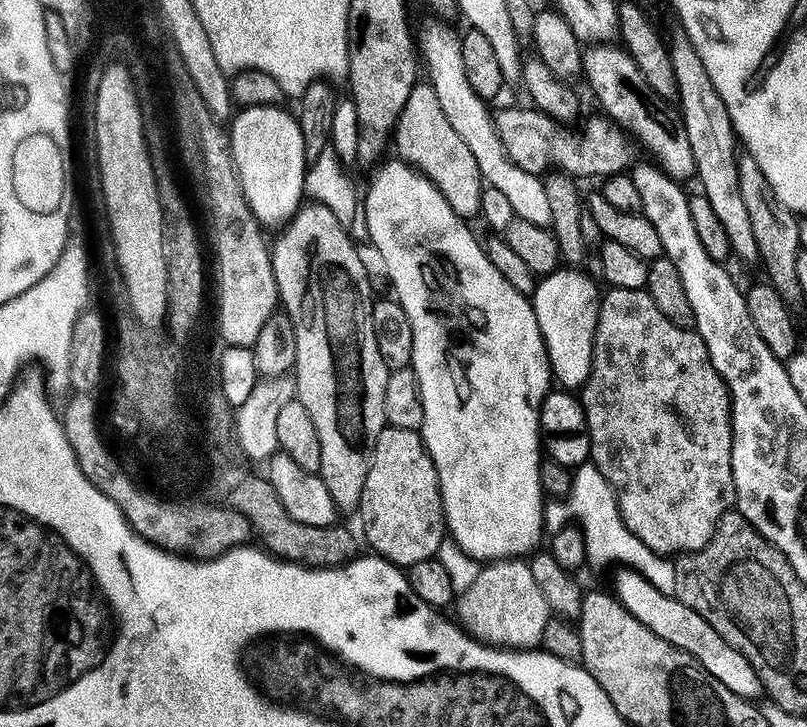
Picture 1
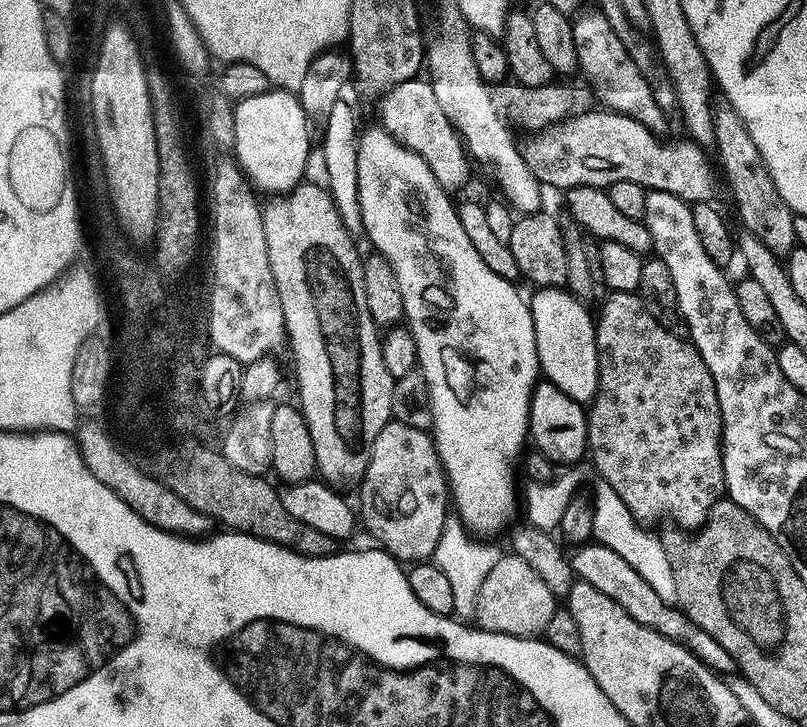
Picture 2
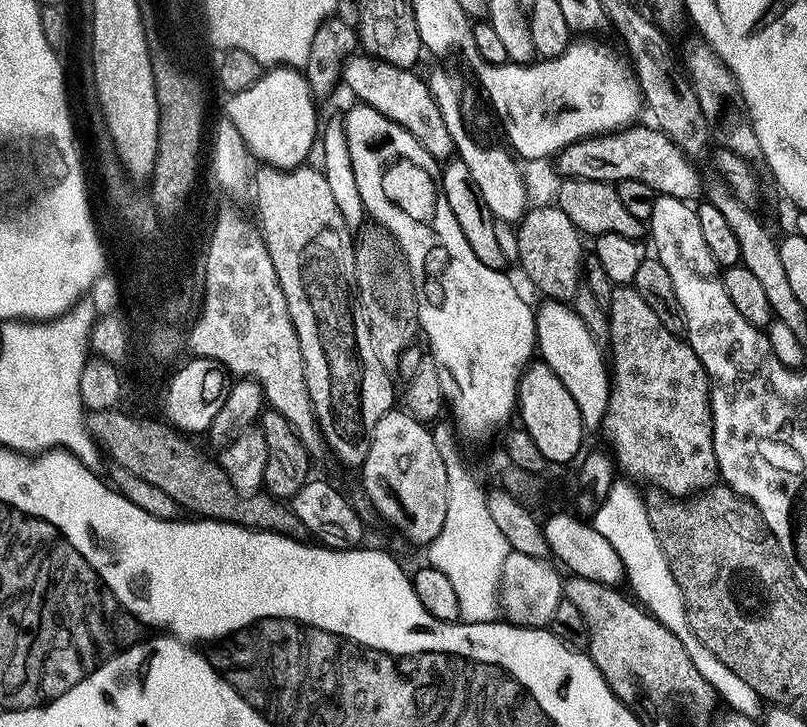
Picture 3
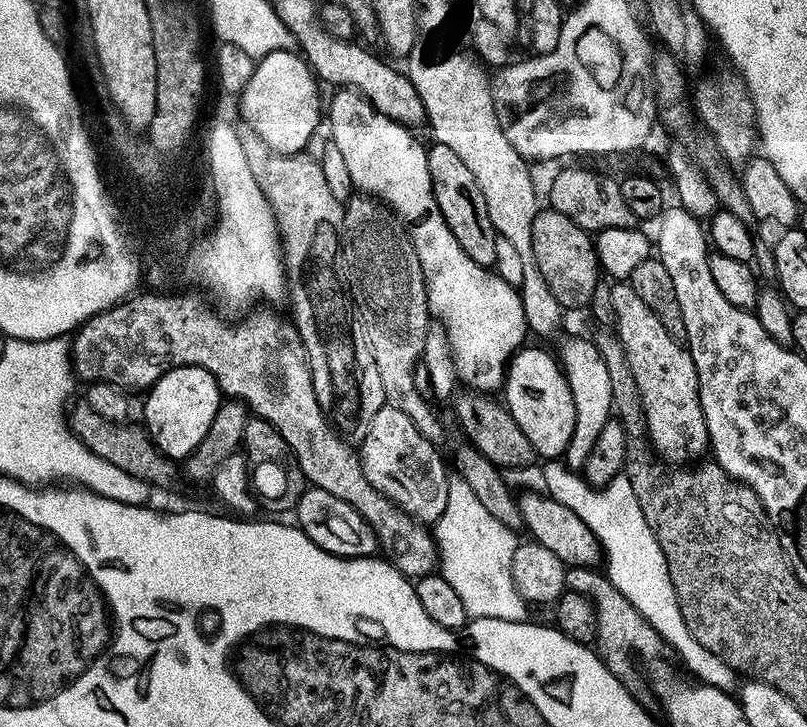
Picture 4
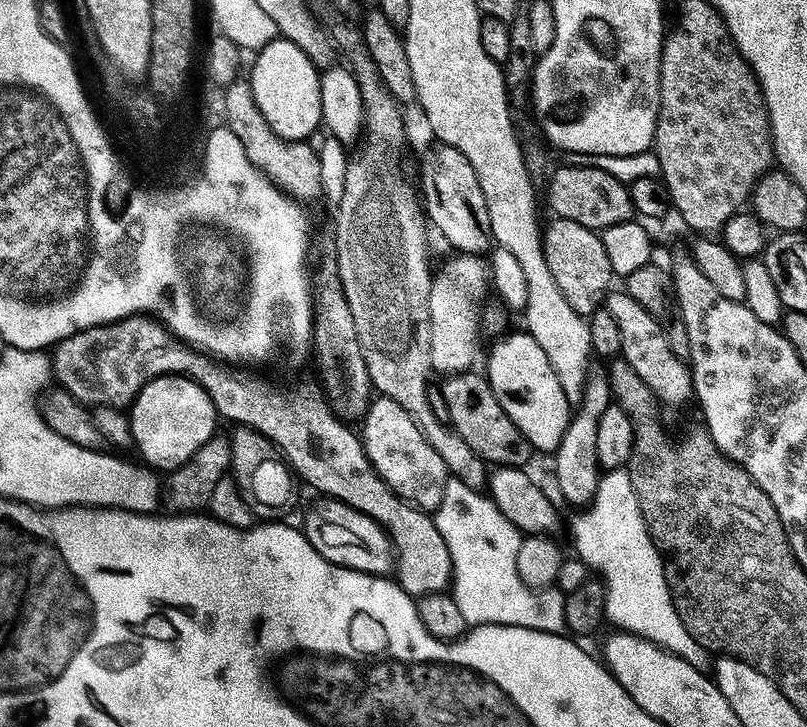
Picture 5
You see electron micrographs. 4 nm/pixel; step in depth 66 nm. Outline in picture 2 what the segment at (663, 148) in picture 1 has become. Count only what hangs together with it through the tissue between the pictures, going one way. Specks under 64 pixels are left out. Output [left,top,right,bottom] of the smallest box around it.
[572,8,668,135]

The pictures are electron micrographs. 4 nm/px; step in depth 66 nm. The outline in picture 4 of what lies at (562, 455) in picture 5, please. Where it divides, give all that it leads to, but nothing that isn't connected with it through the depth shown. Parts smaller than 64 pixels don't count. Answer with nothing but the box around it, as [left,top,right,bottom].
[558,338,613,470]

